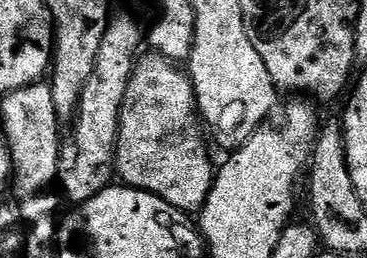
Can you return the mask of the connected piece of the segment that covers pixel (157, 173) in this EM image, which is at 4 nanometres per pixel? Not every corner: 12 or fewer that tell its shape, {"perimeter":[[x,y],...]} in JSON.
{"perimeter":[[149,55],[133,71],[116,176],[182,214],[215,164],[188,72]]}

